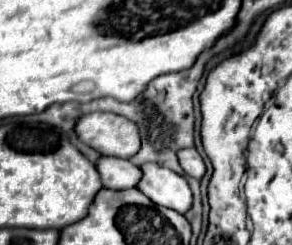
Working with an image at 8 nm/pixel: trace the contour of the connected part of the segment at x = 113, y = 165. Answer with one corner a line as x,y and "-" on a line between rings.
101,157
97,167
107,189
135,189
143,179
143,171
139,171
139,167
127,159

